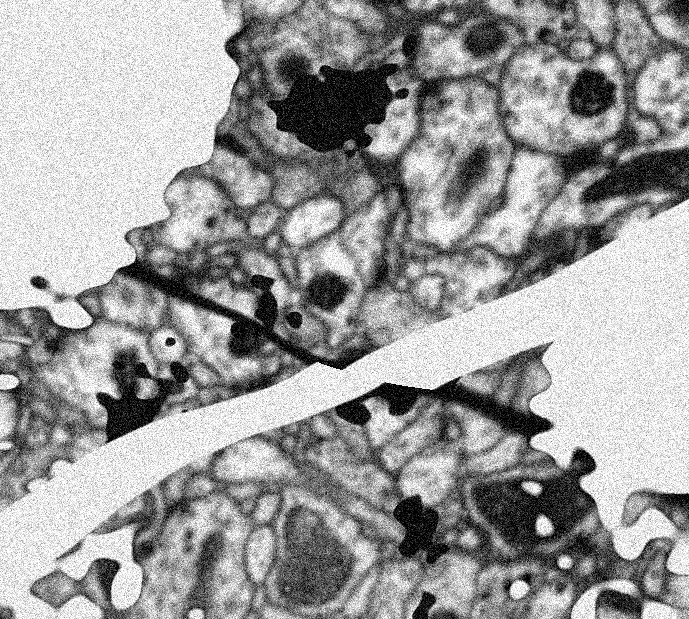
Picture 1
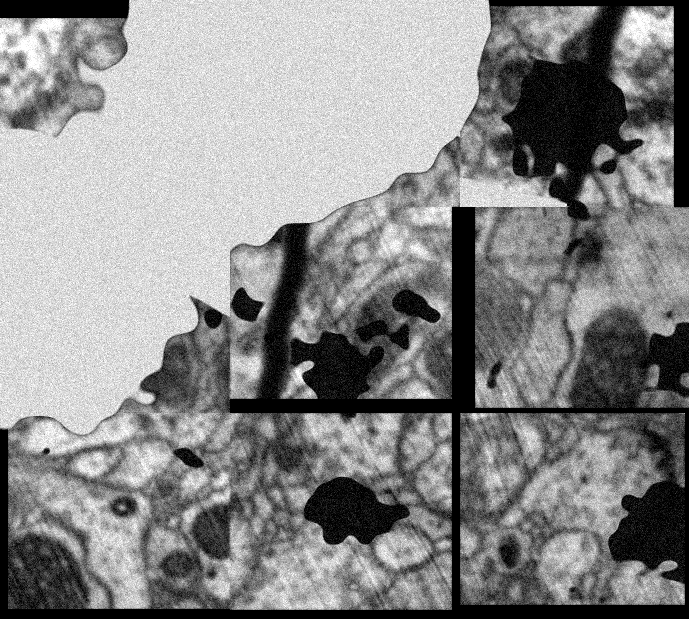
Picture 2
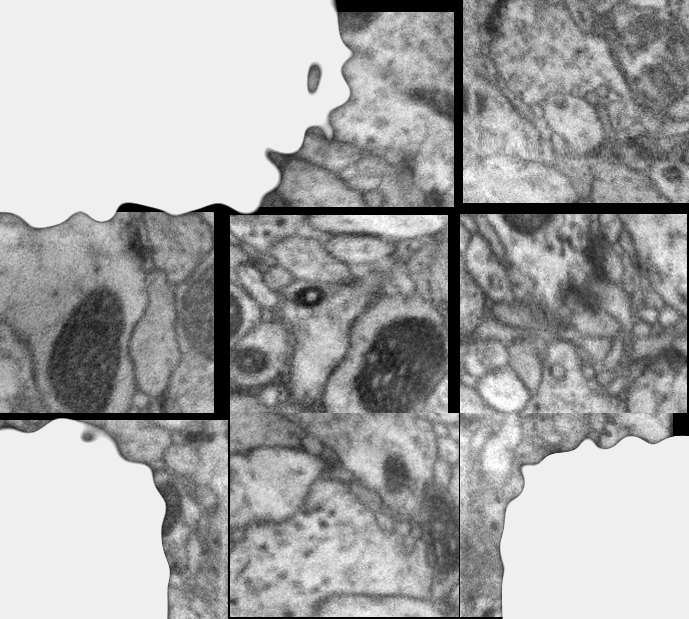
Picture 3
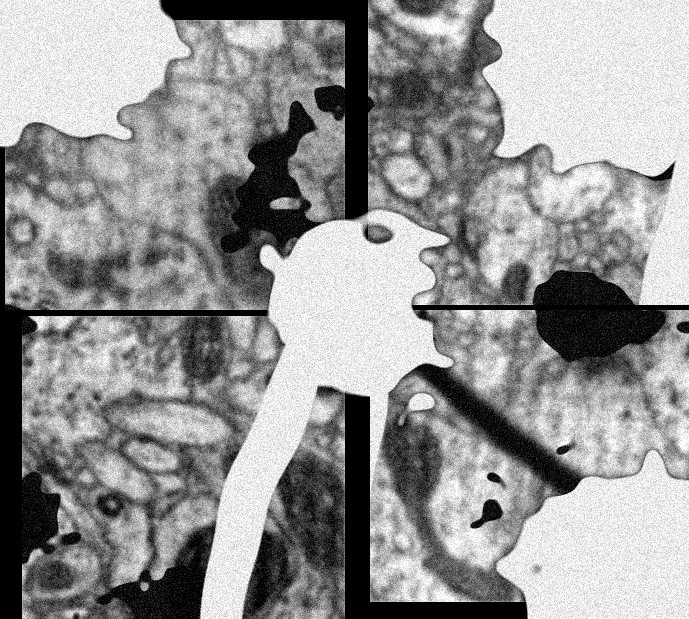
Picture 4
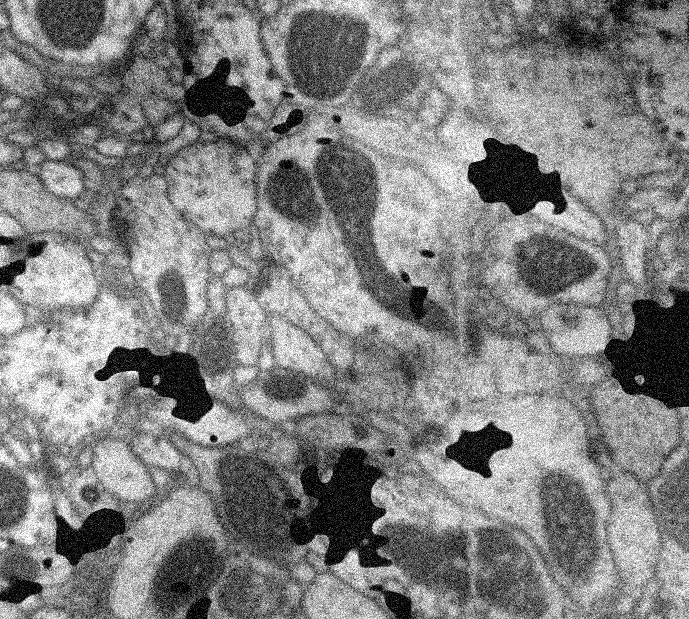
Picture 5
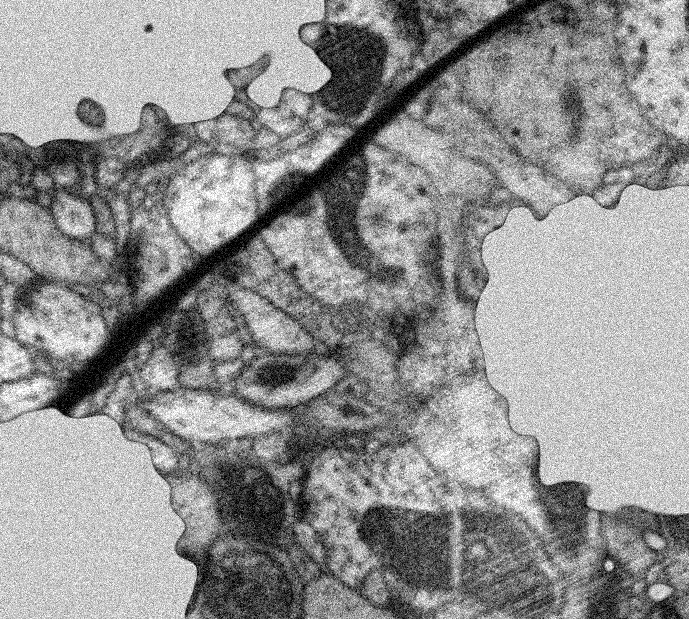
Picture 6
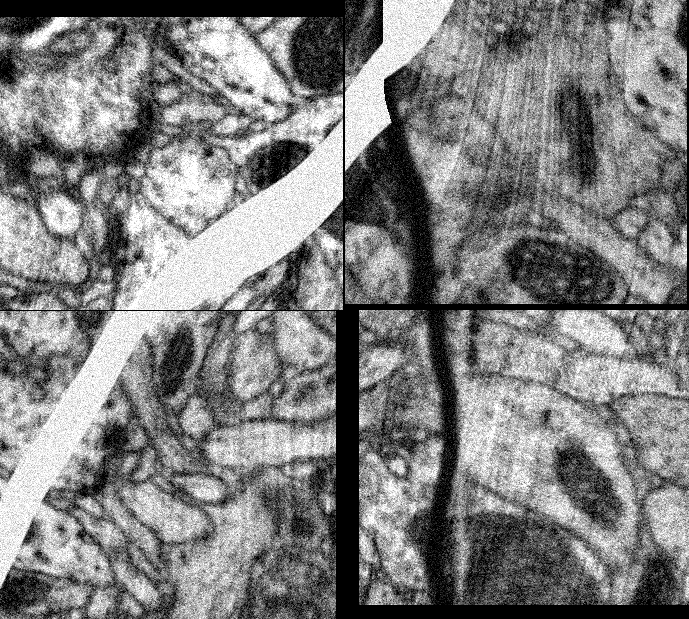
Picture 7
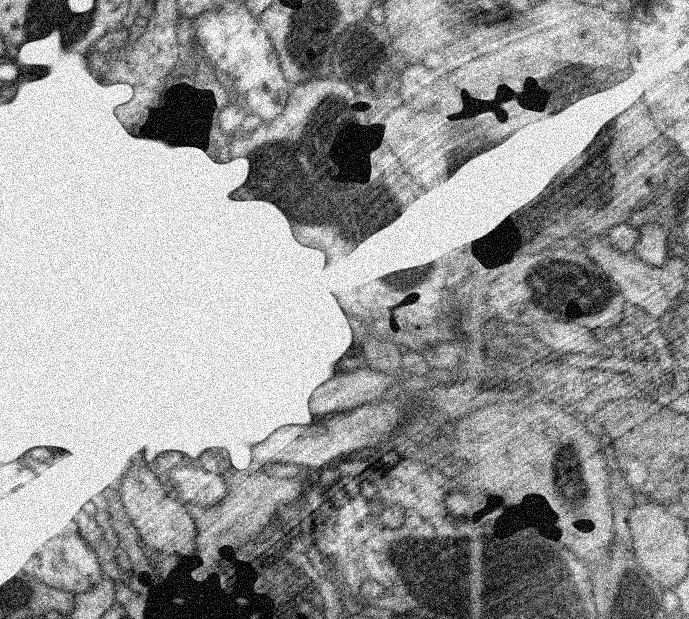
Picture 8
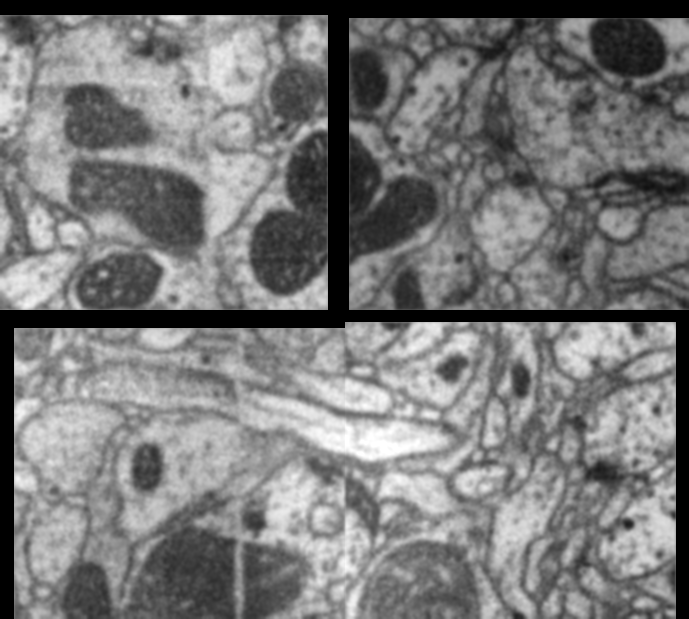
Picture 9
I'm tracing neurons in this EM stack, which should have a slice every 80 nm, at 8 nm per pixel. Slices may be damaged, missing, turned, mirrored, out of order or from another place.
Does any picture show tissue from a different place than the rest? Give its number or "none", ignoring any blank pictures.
1

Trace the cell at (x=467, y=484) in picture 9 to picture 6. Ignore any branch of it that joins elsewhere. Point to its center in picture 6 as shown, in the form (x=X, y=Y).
(x=156, y=456)

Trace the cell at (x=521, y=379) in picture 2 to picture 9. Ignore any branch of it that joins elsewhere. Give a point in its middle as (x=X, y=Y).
(x=52, y=548)

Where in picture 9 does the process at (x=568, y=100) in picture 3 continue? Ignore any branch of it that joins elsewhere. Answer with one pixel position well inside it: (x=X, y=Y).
(x=167, y=333)

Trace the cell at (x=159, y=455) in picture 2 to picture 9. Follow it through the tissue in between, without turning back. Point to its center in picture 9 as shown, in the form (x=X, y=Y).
(x=525, y=515)

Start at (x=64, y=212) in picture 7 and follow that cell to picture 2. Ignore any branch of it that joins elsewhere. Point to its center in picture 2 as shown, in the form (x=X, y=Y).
(x=404, y=547)

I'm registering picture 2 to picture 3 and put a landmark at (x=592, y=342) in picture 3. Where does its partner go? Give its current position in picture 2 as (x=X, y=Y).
(x=299, y=491)

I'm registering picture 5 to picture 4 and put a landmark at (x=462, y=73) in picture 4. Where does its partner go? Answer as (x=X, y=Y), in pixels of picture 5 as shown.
(x=108, y=99)

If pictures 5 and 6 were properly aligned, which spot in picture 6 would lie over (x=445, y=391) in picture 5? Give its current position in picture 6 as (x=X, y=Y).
(x=434, y=359)

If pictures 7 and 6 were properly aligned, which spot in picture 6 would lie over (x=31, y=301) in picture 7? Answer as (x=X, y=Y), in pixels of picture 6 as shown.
(x=56, y=297)

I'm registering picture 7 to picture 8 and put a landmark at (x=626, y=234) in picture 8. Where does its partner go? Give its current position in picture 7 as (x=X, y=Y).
(x=627, y=222)

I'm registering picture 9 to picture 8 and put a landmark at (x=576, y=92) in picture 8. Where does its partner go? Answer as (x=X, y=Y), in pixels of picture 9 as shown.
(x=86, y=118)

